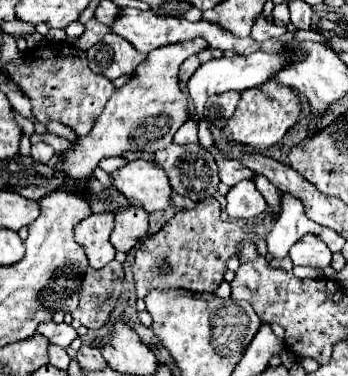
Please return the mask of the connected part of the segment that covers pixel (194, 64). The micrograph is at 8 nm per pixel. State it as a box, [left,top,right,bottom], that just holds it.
[178,60,200,86]

